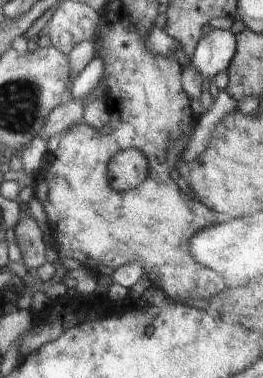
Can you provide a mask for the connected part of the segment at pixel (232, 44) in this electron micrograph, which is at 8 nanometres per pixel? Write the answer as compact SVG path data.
M211 26L206 28L191 57L194 69L205 83L228 69L237 48L235 35L230 30L212 29Z

